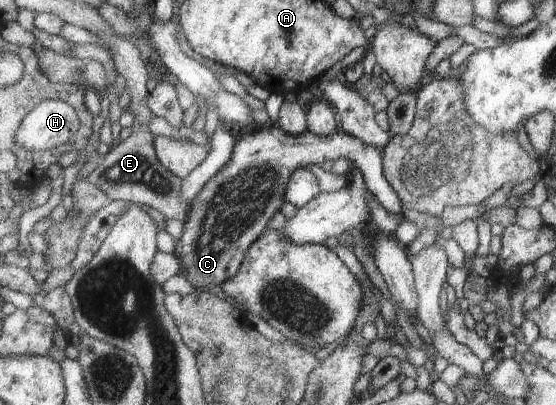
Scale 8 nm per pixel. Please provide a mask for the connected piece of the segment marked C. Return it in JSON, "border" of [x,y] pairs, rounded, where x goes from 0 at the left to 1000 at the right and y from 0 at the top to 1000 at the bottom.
{"border":[[[502,309],[462,326],[433,323],[428,356],[412,405],[378,444],[345,496],[342,533],[329,558],[329,580],[315,600],[331,679],[354,716],[396,716],[397,704],[432,672],[442,622],[484,565],[486,543],[516,499],[511,489],[518,449],[536,415],[577,407],[621,390],[631,410],[644,410],[656,437],[658,464],[705,528],[725,528],[725,501],[694,442],[689,415],[689,368],[655,356],[640,336],[617,321],[597,336],[572,336],[561,326],[525,333]]]}

